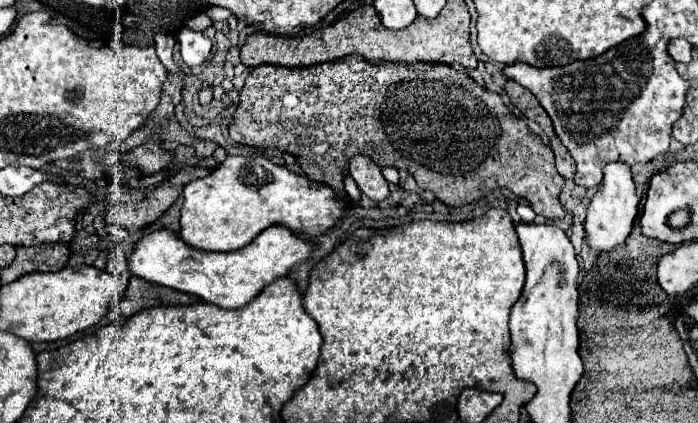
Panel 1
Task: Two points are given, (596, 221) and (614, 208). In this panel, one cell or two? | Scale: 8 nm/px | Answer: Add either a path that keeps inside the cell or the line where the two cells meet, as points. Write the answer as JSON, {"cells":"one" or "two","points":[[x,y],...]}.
{"cells":"one","points":[[603,210]]}

